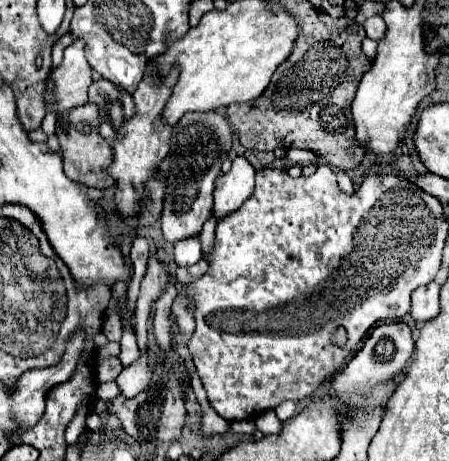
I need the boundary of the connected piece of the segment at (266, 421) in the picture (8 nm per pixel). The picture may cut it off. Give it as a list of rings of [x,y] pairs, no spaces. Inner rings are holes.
[[[273,410],[263,412],[263,414],[255,420],[255,424],[257,424],[257,428],[259,428],[263,434],[277,434],[277,432],[281,430],[281,422],[279,422],[279,418],[275,416]]]

